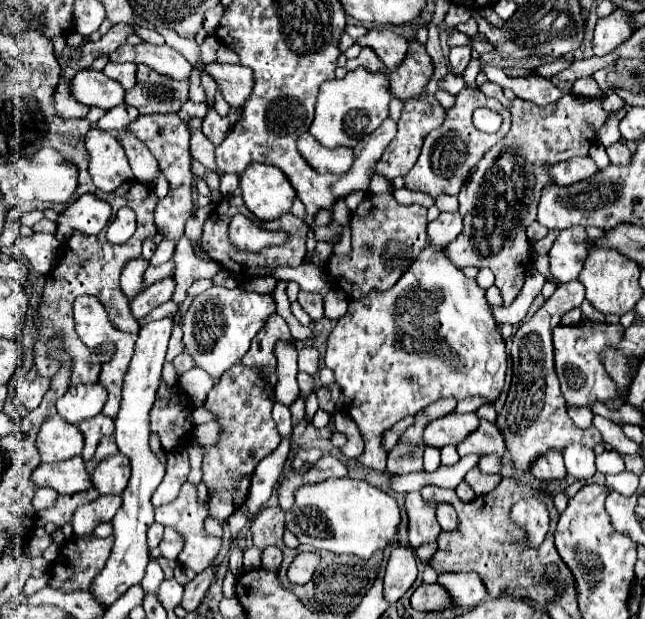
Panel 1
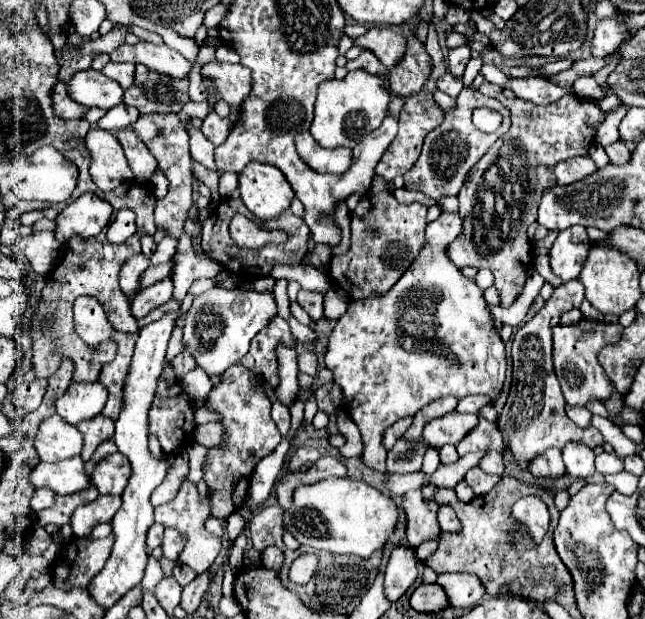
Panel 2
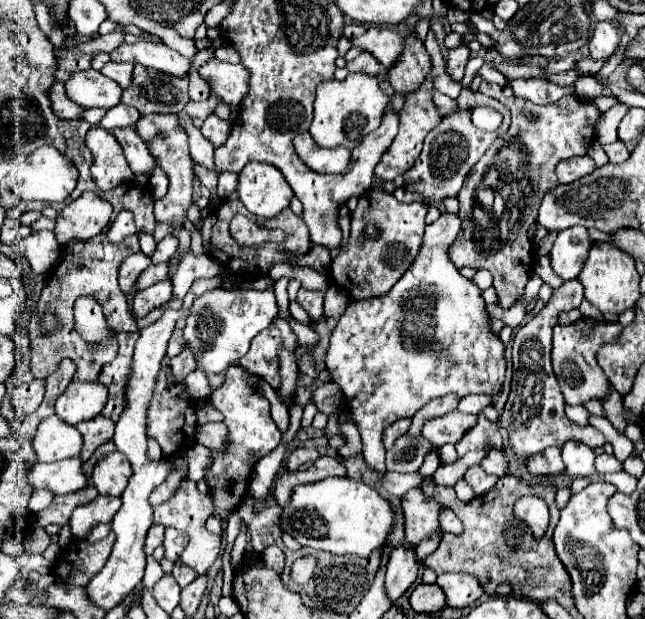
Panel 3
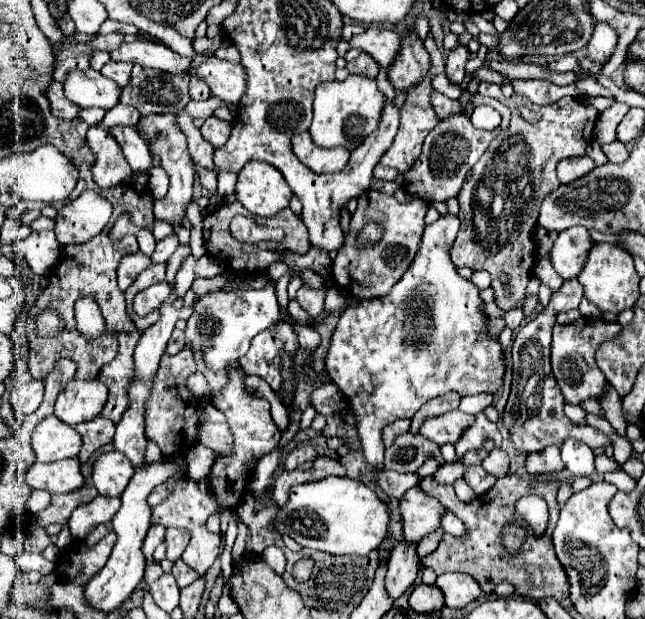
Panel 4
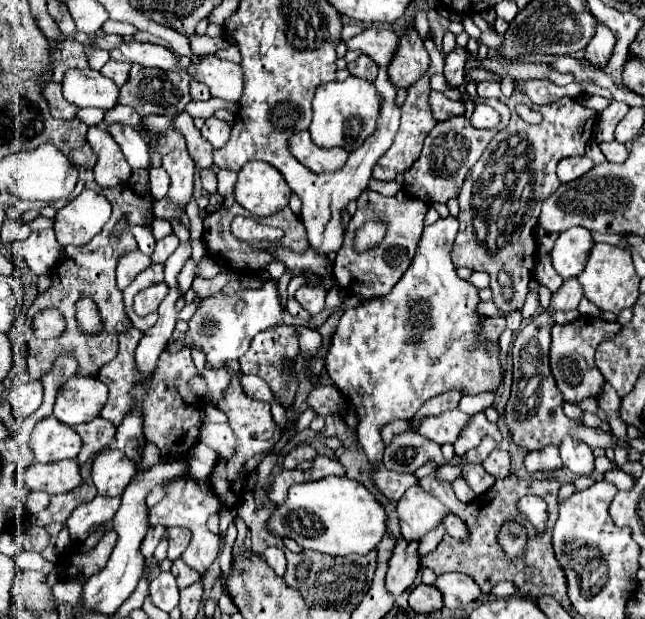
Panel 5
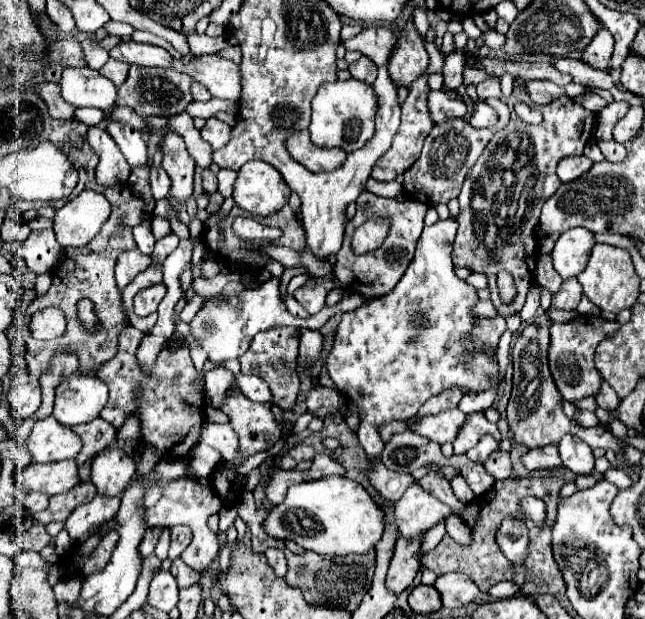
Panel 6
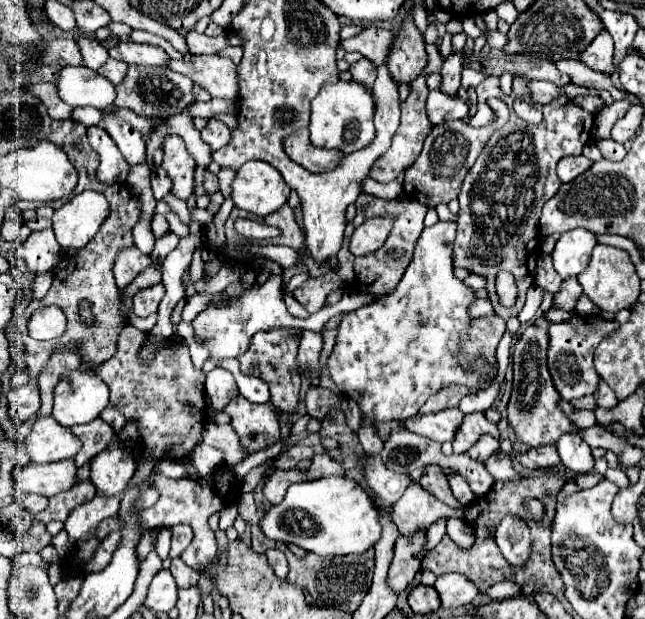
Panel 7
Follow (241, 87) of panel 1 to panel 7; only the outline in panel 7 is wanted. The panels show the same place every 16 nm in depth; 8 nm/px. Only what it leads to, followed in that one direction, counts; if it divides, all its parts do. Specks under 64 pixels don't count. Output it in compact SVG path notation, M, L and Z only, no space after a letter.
M218 54L190 56L188 62L178 60L170 66L174 72L186 74L192 82L204 86L214 98L238 100L240 84L238 84L238 66Z

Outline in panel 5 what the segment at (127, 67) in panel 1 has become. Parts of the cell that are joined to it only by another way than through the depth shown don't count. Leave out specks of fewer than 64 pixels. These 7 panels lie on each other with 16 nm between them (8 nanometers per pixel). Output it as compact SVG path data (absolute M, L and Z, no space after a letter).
M108 60L104 64L104 68L100 70L100 74L104 74L106 78L114 80L118 86L124 86L128 82L128 76L130 76L130 68L132 64L128 62L114 62L114 60Z

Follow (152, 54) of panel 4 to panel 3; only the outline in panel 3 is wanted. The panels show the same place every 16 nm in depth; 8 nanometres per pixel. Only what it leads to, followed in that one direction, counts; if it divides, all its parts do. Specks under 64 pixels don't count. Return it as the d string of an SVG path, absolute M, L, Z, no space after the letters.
M140 40L136 44L122 44L116 48L110 58L114 62L132 62L132 64L144 64L148 68L154 68L158 72L170 74L174 78L184 78L190 72L190 60L180 56L176 50L168 48L166 44L152 44L146 40Z

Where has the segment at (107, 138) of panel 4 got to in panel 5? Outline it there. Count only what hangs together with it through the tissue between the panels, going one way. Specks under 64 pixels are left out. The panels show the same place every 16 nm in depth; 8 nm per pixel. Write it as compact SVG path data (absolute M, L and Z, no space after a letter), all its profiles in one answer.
M90 126L86 138L92 152L98 156L98 162L94 166L96 184L104 188L126 184L132 176L132 168L128 168L120 146L108 134L108 130L104 130L102 126Z

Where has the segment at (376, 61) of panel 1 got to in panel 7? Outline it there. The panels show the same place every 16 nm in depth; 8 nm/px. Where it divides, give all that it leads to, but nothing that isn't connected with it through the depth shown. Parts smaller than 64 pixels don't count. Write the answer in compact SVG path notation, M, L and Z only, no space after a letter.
M360 58L356 64L350 66L350 74L354 80L360 80L362 84L368 84L370 88L376 78L376 66L368 58Z

